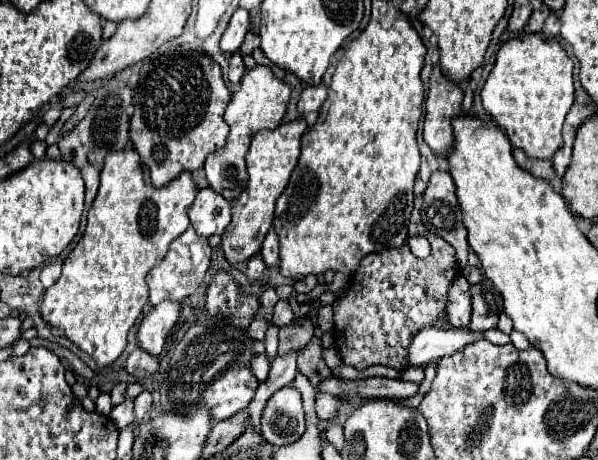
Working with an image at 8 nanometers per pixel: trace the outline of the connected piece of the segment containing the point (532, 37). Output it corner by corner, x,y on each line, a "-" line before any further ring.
524,32
502,44
482,88
482,106
528,158
552,160
562,146
562,126
574,104
574,64
554,36

